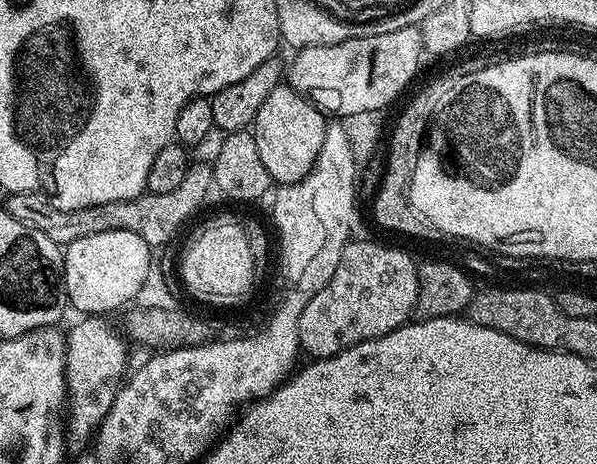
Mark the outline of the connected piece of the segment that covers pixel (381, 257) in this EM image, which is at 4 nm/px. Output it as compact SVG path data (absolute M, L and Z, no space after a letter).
M348 241L333 276L305 304L299 325L304 355L331 358L359 342L380 338L412 321L419 305L419 266L403 250L379 242Z

